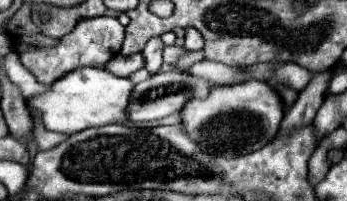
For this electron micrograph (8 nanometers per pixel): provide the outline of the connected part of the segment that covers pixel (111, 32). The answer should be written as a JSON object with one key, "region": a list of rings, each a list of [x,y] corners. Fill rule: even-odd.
{"region":[[[101,16],[81,19],[77,27],[69,35],[61,37],[53,47],[29,47],[19,57],[21,57],[23,67],[29,69],[39,83],[51,85],[53,81],[57,81],[59,77],[63,77],[65,73],[73,69],[101,67],[107,61],[111,61],[121,50],[124,34],[125,27],[117,18]]]}

